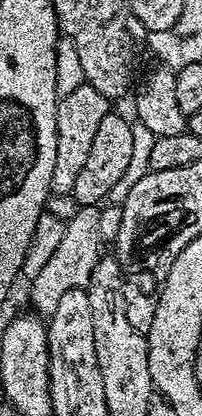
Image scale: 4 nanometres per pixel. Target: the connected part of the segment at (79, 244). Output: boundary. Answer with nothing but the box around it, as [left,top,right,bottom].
[29,206,103,317]

